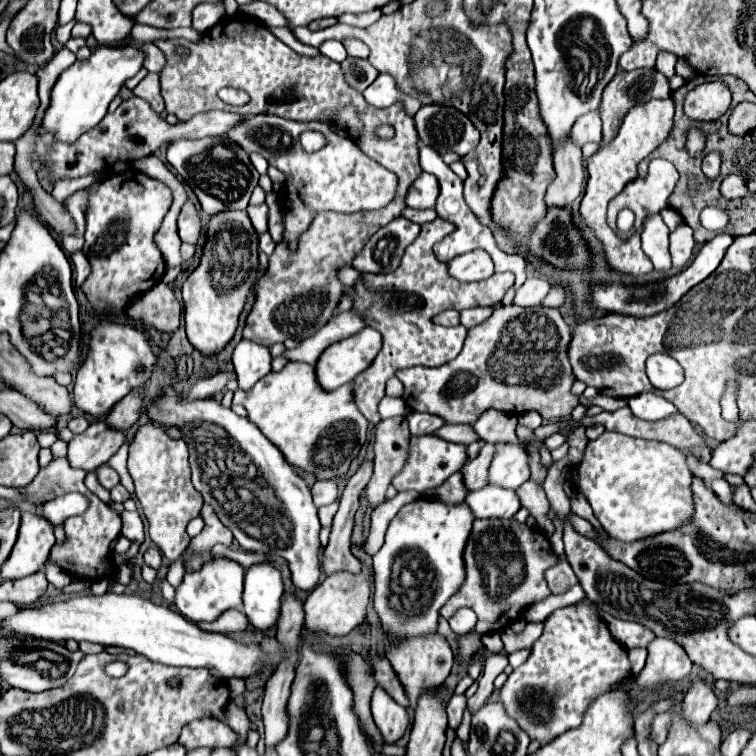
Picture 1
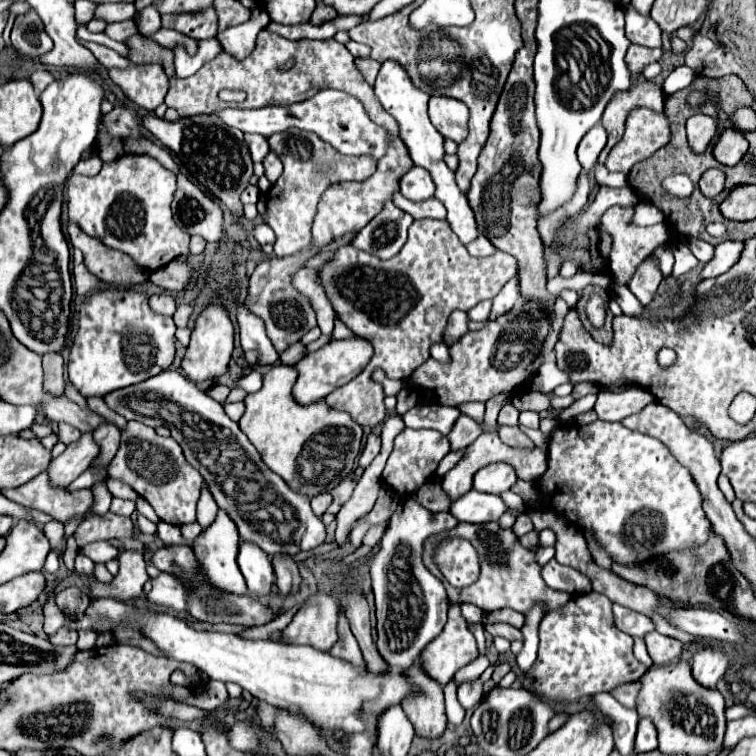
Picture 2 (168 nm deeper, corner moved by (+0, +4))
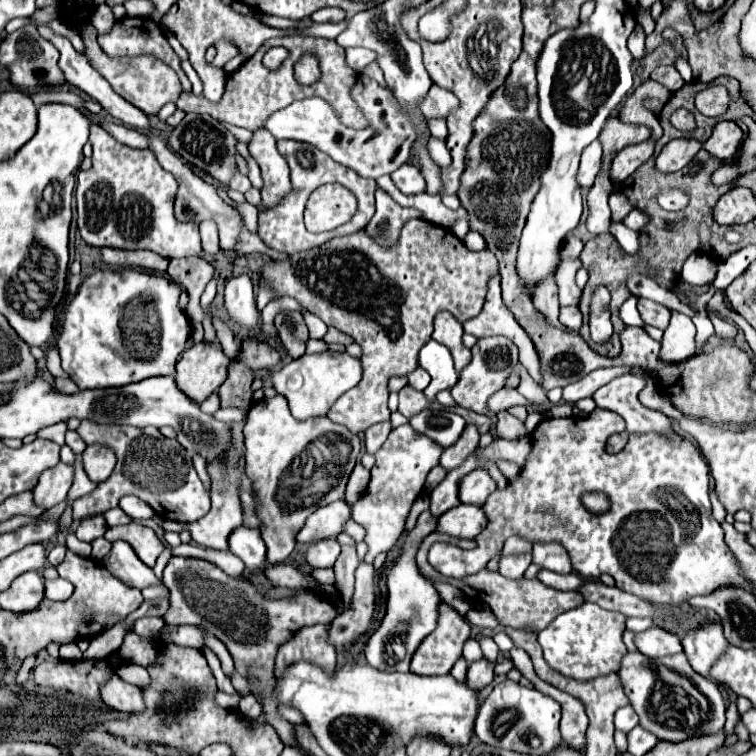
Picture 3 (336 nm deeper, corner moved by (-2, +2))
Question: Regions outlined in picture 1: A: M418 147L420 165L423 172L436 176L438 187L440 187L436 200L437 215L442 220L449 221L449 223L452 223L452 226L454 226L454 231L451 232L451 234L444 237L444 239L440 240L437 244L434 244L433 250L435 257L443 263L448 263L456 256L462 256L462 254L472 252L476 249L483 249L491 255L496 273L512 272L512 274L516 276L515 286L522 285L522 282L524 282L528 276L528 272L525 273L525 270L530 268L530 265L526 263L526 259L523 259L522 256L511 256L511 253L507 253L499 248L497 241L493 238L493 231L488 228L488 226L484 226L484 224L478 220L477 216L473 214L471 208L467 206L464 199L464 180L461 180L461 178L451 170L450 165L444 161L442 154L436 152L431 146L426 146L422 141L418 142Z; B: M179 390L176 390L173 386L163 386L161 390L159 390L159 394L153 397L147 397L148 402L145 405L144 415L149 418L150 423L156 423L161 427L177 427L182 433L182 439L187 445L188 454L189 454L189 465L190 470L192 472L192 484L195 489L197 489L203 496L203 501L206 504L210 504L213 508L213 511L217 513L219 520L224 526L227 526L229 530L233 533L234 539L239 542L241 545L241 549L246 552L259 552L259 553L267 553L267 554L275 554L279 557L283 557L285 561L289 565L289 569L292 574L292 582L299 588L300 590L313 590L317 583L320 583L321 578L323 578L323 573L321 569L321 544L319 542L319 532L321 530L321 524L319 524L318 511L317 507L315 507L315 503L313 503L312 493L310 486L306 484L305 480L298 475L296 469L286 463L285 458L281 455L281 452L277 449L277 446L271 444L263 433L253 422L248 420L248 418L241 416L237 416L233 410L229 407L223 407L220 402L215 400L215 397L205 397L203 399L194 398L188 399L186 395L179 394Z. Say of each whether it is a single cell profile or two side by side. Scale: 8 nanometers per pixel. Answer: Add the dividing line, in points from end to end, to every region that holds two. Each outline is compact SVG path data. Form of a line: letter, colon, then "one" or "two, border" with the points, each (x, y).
A: one
B: one

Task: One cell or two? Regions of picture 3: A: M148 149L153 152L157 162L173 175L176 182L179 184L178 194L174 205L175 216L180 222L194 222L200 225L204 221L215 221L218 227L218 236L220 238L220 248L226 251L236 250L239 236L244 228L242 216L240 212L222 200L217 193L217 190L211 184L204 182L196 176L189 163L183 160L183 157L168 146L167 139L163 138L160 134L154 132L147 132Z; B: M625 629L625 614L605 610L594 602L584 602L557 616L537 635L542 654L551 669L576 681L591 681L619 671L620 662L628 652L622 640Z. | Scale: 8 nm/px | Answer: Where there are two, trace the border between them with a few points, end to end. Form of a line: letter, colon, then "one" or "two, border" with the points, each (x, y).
A: one
B: one

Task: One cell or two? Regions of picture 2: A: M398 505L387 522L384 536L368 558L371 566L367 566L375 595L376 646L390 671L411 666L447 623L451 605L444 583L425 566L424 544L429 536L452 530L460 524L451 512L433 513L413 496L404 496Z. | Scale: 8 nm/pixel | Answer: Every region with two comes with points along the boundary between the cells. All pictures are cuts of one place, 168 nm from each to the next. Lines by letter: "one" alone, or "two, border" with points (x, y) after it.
A: one

